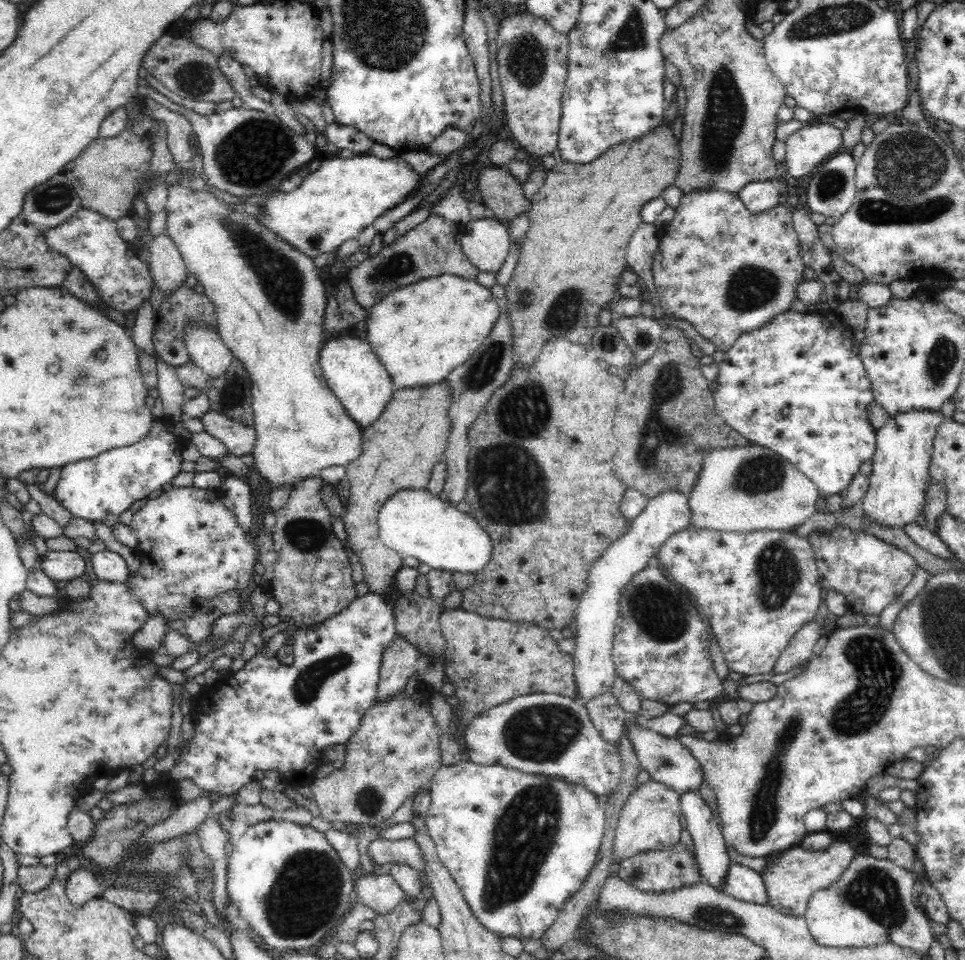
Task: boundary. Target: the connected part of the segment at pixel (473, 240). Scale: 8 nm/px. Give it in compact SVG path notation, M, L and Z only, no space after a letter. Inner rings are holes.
M490 214L466 224L466 234L462 236L462 250L478 272L498 274L508 258L510 244L512 240L506 224Z

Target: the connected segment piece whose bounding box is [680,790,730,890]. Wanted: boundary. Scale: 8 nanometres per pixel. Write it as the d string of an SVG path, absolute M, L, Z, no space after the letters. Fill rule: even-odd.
M700 790L698 792L684 792L680 796L680 808L682 808L682 816L686 820L688 832L692 834L692 840L694 840L694 846L696 846L696 856L698 856L698 864L700 864L698 868L700 868L702 876L708 880L708 884L712 888L720 890L720 886L724 884L728 866L730 866L730 858L728 858L728 852L726 852L726 840L724 840L722 828L718 826L718 820L714 818L710 806L700 796Z

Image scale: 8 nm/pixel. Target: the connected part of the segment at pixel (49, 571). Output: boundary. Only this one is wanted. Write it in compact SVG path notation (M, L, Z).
M48 550L40 558L40 572L56 582L80 580L86 574L86 560L78 552L54 552Z

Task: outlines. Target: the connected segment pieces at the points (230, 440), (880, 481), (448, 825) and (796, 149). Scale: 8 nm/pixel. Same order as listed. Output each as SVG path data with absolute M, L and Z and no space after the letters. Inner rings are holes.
M206 410L204 416L198 418L204 426L204 432L220 440L230 456L244 456L250 454L256 442L256 430L252 426L244 426L236 420L230 420L224 414L218 414L216 410Z
M912 410L888 418L884 428L876 432L876 452L870 474L872 486L862 500L862 508L870 520L876 520L888 528L904 528L904 524L916 522L922 516L928 490L928 464L936 432L942 424L942 410Z
M460 762L454 766L442 766L430 784L430 810L426 812L424 818L424 826L432 838L432 842L436 844L436 854L440 858L440 862L448 868L448 872L452 874L452 878L456 880L458 888L462 890L464 900L468 902L468 906L472 908L476 920L490 932L494 932L496 936L514 936L514 938L534 938L540 940L540 936L552 926L552 922L558 918L560 910L564 908L566 900L572 898L580 886L584 884L584 880L588 878L604 834L606 834L606 812L604 812L604 804L598 802L598 796L594 796L588 788L580 786L580 784L570 784L558 776L546 776L546 774L528 774L528 772L520 772L516 768L504 768L500 764L492 764L492 766L480 766L474 762Z
M832 124L802 126L786 140L786 176L800 180L806 174L814 174L820 164L842 150L842 144L842 132Z

